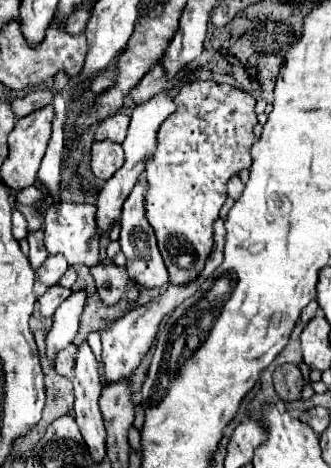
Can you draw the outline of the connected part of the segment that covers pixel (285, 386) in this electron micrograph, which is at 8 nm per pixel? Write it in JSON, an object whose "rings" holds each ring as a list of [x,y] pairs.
{"rings":[[[281,364],[273,372],[273,384],[283,402],[293,402],[301,396],[303,376],[295,364]]]}

